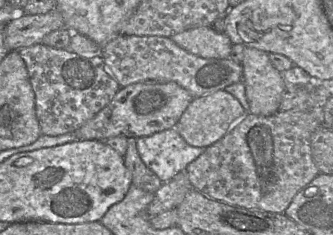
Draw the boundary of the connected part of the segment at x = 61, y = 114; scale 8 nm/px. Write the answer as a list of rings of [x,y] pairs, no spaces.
[[[43,43],[23,47],[18,53],[26,64],[35,93],[35,110],[42,135],[75,132],[107,106],[120,89],[101,56],[85,57]]]

